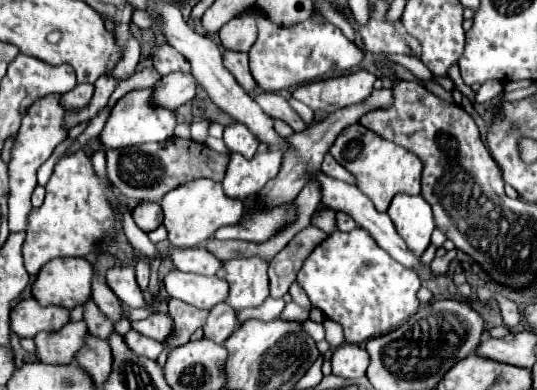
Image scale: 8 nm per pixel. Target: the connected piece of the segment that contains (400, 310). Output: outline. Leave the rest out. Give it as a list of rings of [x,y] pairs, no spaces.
[[[361,228],[351,232],[331,232],[317,244],[305,258],[297,274],[297,284],[307,292],[315,308],[321,308],[327,318],[343,326],[345,342],[351,344],[363,344],[373,336],[393,332],[419,308],[419,275],[395,262]]]

